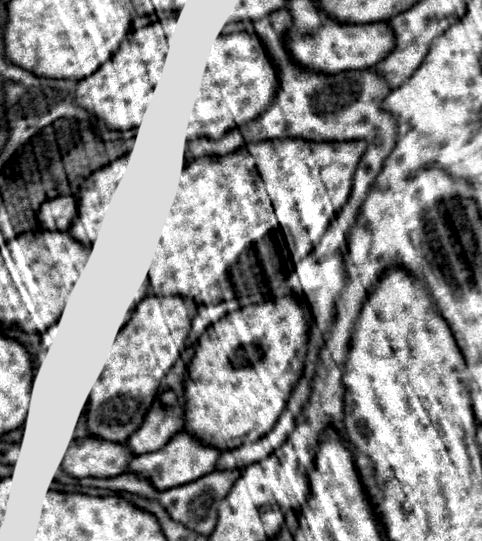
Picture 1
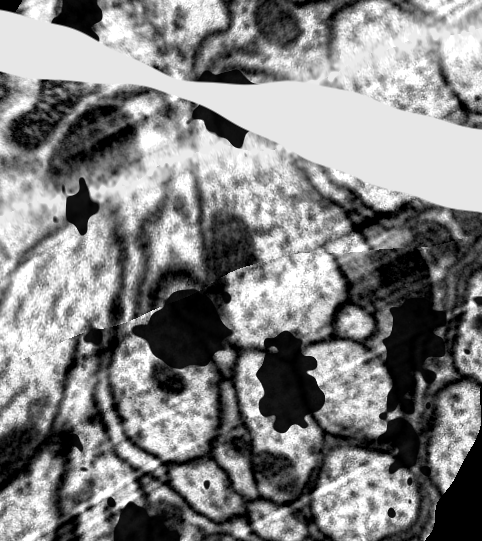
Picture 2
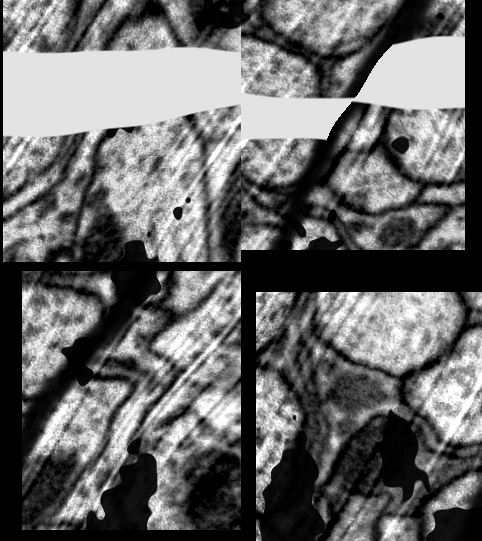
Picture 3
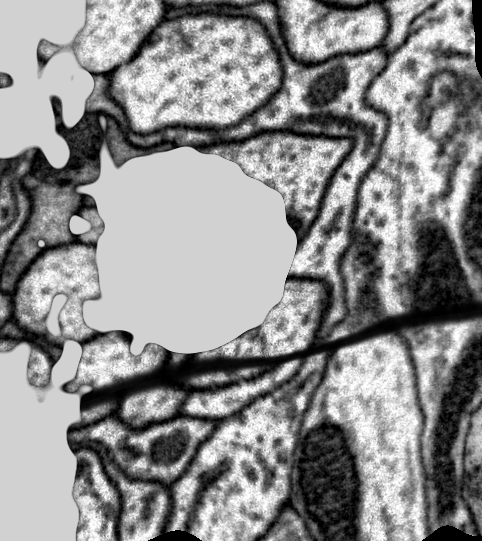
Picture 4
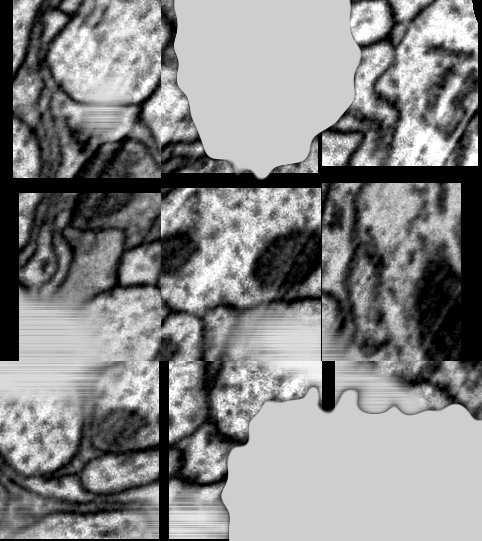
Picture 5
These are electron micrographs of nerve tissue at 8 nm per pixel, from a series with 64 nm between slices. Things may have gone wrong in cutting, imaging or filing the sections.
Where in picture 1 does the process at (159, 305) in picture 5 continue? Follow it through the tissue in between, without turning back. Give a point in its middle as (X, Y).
(38, 276)

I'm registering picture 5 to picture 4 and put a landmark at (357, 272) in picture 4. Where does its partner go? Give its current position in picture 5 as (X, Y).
(356, 288)

